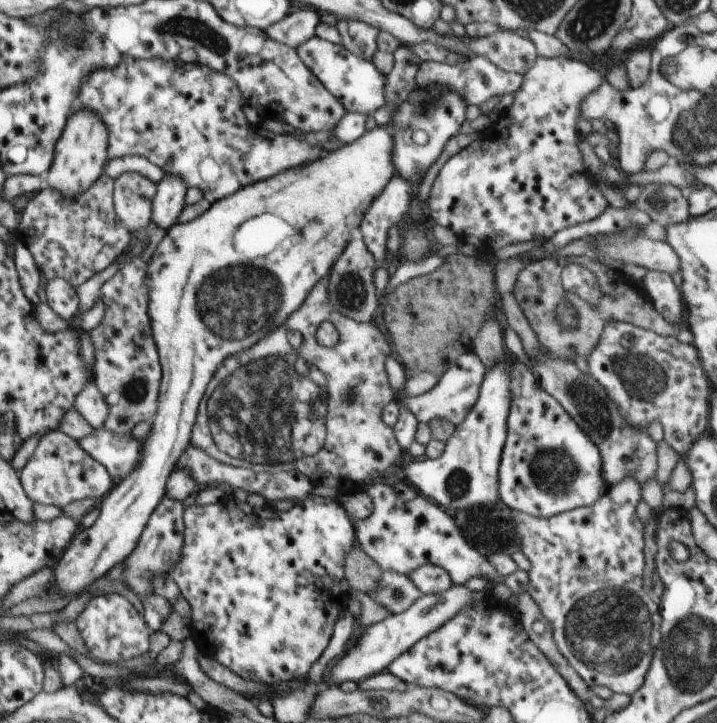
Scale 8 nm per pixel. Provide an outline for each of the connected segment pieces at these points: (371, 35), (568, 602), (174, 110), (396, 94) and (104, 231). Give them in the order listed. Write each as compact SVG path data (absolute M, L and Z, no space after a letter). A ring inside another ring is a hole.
M337 19L334 27L340 36L341 46L355 56L370 61L371 56L378 50L376 36L378 28L365 24L363 21Z
M623 477L617 484L609 486L605 494L601 495L591 506L579 507L567 512L559 513L553 517L532 517L528 514L515 511L514 529L520 540L520 550L529 561L530 568L526 572L528 581L527 594L535 601L540 613L549 621L552 630L552 639L559 654L565 658L569 666L578 674L581 680L590 688L595 685L606 686L613 693L633 695L644 684L645 676L649 672L652 656L655 653L659 639L658 628L660 616L657 606L654 607L651 595L643 592L641 576L643 576L643 538L641 538L641 522L635 516L635 506L639 502L639 482L635 477Z
M125 56L119 67L104 68L103 70L91 73L89 79L84 80L84 87L80 92L80 102L81 104L76 109L87 107L92 111L97 111L108 124L110 130L110 159L120 159L131 155L147 157L148 160L152 160L155 164L158 164L167 174L181 177L188 187L197 188L210 203L216 203L218 200L225 199L235 194L235 192L240 191L242 188L263 180L263 178L269 179L271 176L283 172L283 170L299 167L300 165L320 158L320 152L322 151L321 146L309 144L307 141L298 139L295 135L274 134L273 132L269 132L269 130L261 132L258 126L252 124L244 111L245 106L243 104L245 104L245 98L237 83L233 82L229 76L225 76L225 74L221 74L207 65L197 64L194 66L186 66L180 61L172 62L161 60L160 58L146 61L141 59L135 60L132 56ZM207 160L211 160L211 162L217 164L217 179L211 180L211 182L207 182L205 176L201 174L201 168L203 168L203 164Z
M399 45L392 52L393 62L391 70L384 78L384 103L374 110L371 116L379 126L386 125L392 120L393 113L410 95L417 90L414 81L420 58L407 47Z
M103 173L91 188L76 197L63 196L59 191L44 188L27 204L17 228L18 239L32 251L45 280L69 279L76 288L92 279L97 273L117 263L135 241L133 233L124 225L116 211L116 180Z

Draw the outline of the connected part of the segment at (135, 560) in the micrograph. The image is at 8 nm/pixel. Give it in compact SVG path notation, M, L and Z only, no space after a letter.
M165 497L149 519L139 546L123 562L123 580L143 603L156 594L154 581L169 576L170 571L182 561L186 539L185 511L181 501Z

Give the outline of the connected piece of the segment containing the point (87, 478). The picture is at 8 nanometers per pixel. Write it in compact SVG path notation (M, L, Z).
M61 430L51 431L41 438L37 450L19 475L31 500L45 506L66 507L75 500L107 497L117 484L101 461L94 459L76 438Z

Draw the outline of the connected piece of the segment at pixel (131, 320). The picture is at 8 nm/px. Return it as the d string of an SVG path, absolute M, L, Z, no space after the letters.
M140 254L127 261L102 288L105 316L97 328L88 332L95 347L93 380L110 406L103 428L114 433L133 432L139 422L151 420L160 407L164 369L152 329L147 274L147 257Z

